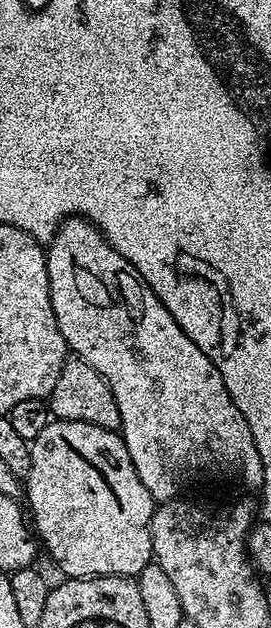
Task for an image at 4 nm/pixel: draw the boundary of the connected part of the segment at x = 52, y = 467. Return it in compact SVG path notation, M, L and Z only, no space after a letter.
M52 420L42 430L41 436L37 436L37 440L31 443L31 467L25 479L25 498L26 494L28 502L26 505L29 507L29 518L33 523L34 533L42 547L44 544L47 548L48 556L59 565L63 576L67 578L131 578L139 575L146 566L152 565L151 518L155 515L157 503L145 488L145 484L141 484L141 476L137 476L137 472L133 468L133 460L129 460L129 448L116 431L97 428L97 424Z

